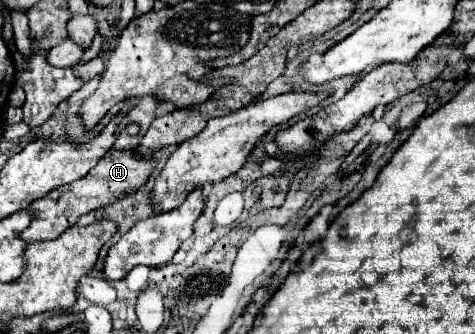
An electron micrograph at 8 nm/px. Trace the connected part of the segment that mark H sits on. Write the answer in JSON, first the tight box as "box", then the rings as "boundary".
{"box":[21,124,155,242],"boundary":[[[129,124],[119,132],[113,148],[97,162],[97,166],[85,178],[55,188],[45,198],[31,204],[31,210],[35,210],[39,216],[29,224],[27,230],[23,230],[21,238],[25,242],[53,240],[59,234],[63,234],[69,226],[73,226],[83,214],[109,206],[115,200],[139,190],[155,170],[155,160],[145,160],[135,156],[135,146],[139,146],[139,124]]]}

